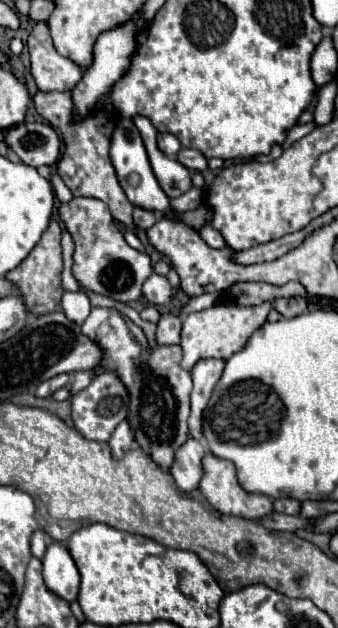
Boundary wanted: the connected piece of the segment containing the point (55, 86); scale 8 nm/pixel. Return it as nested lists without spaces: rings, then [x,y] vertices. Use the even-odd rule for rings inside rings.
[[[36,23],[28,37],[32,77],[40,91],[66,91],[82,79],[82,67],[62,57],[50,39],[48,25]]]

